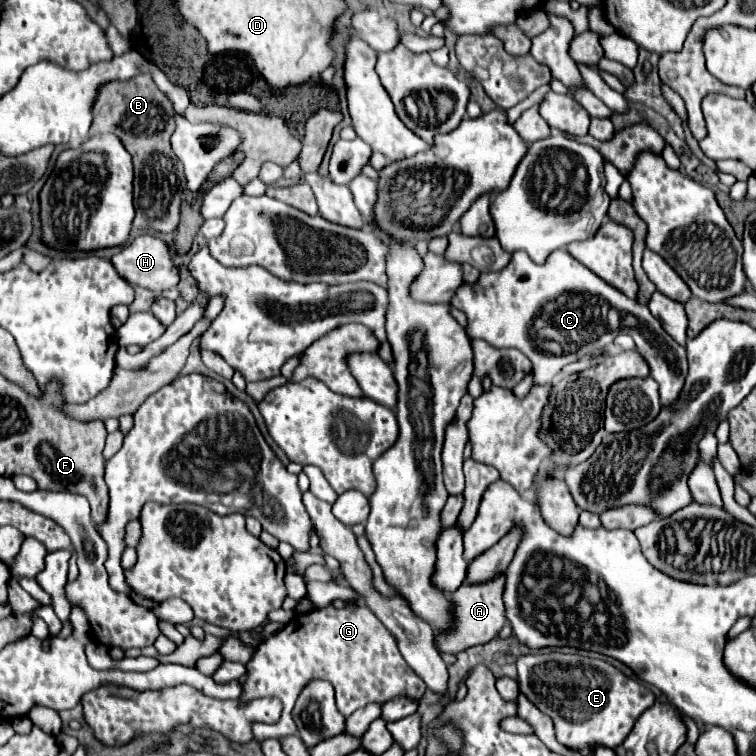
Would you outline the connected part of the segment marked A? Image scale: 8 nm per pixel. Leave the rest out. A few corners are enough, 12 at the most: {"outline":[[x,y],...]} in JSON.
{"outline":[[504,576],[462,584],[450,596],[452,626],[440,652],[498,638],[506,624]]}

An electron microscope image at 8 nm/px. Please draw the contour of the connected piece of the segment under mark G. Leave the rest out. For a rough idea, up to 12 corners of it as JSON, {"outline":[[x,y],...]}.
{"outline":[[364,606],[294,616],[246,664],[240,704],[274,696],[258,742],[296,734],[300,688],[344,716],[426,684]]}

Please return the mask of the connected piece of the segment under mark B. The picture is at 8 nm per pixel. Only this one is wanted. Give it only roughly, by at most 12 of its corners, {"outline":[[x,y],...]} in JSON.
{"outline":[[150,74],[106,82],[88,138],[134,160],[134,228],[170,234],[184,172]]}

